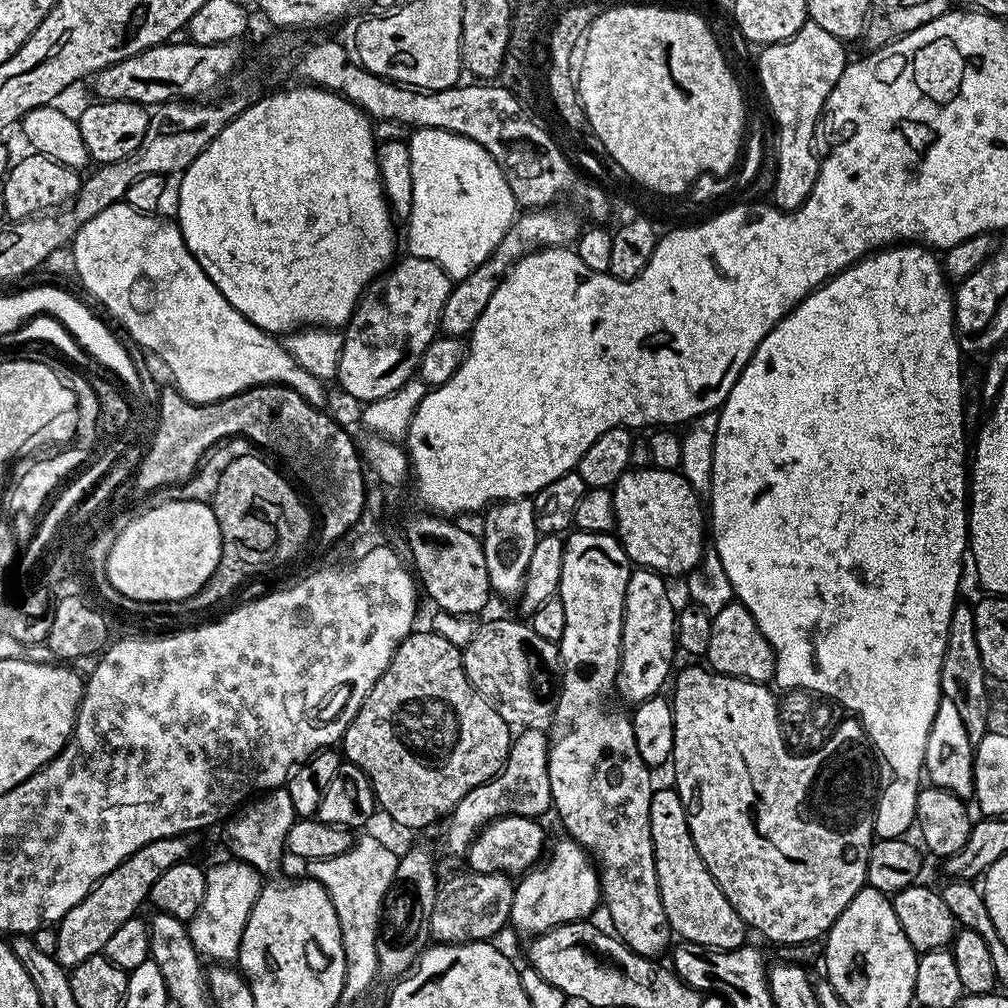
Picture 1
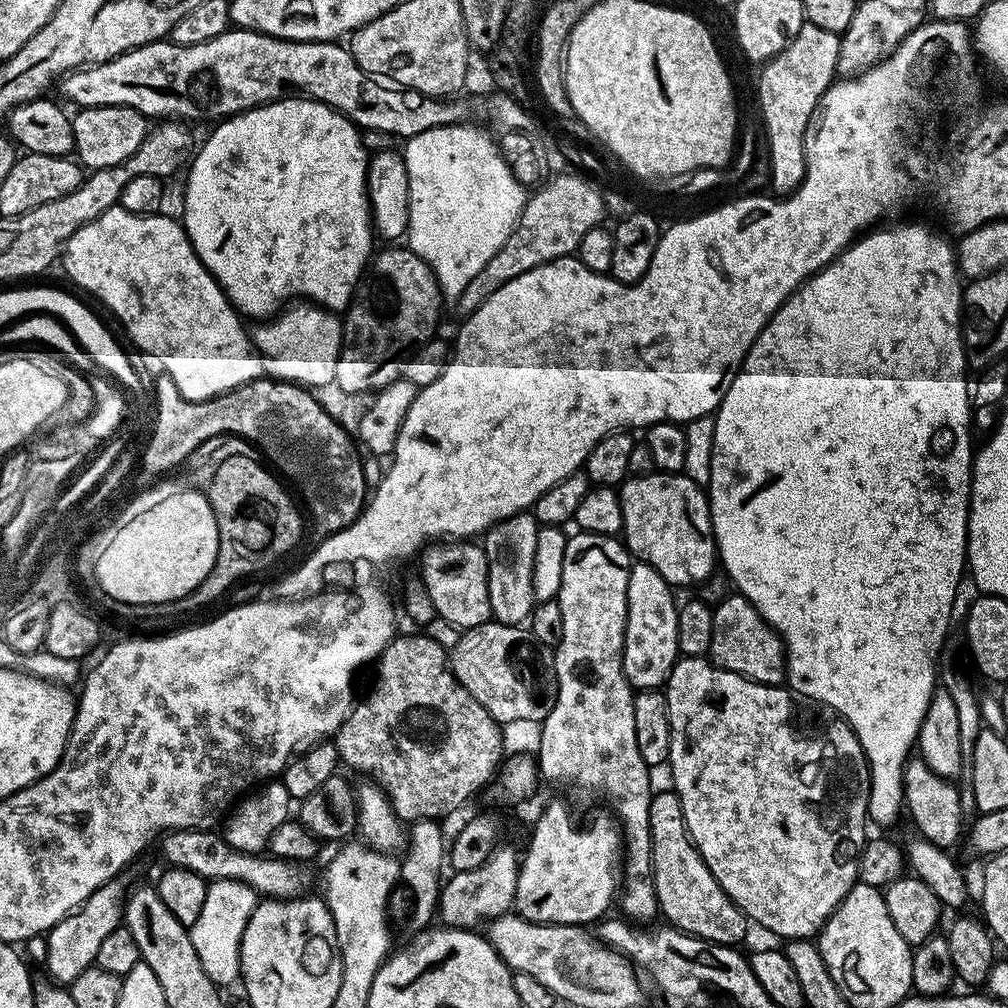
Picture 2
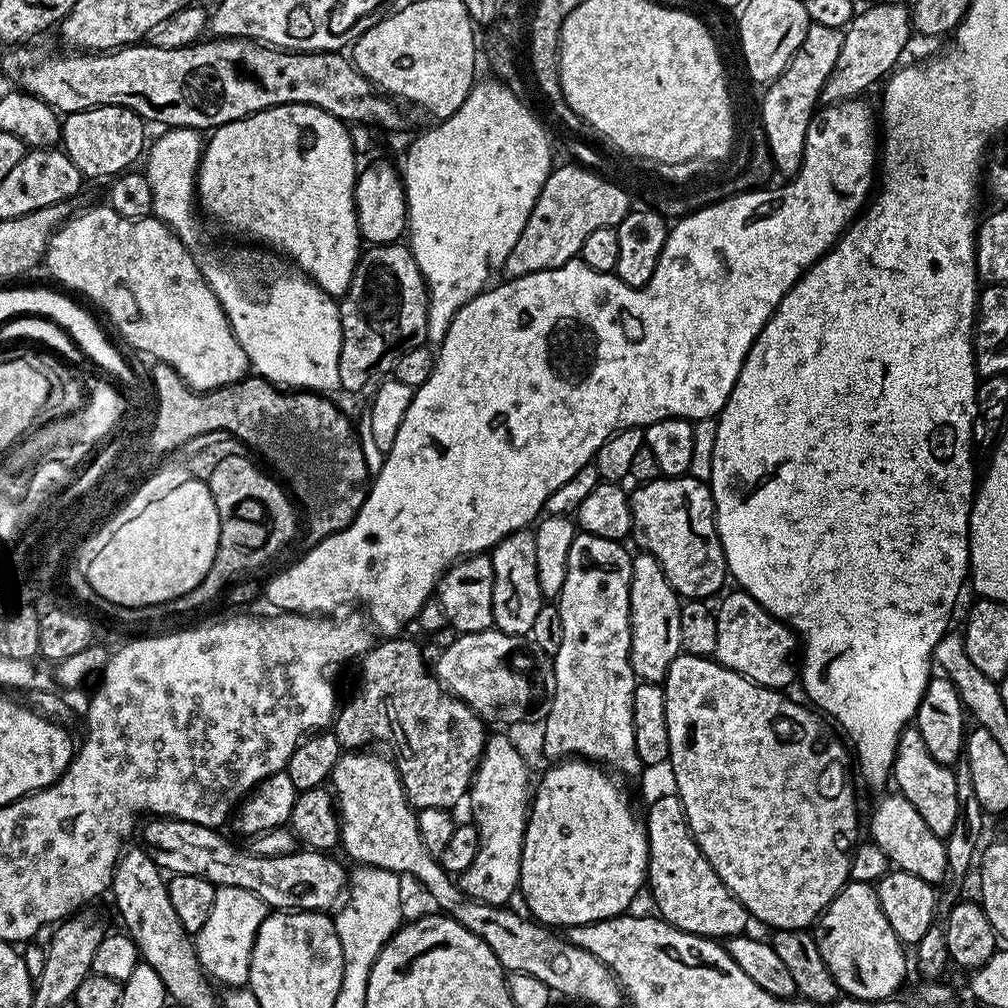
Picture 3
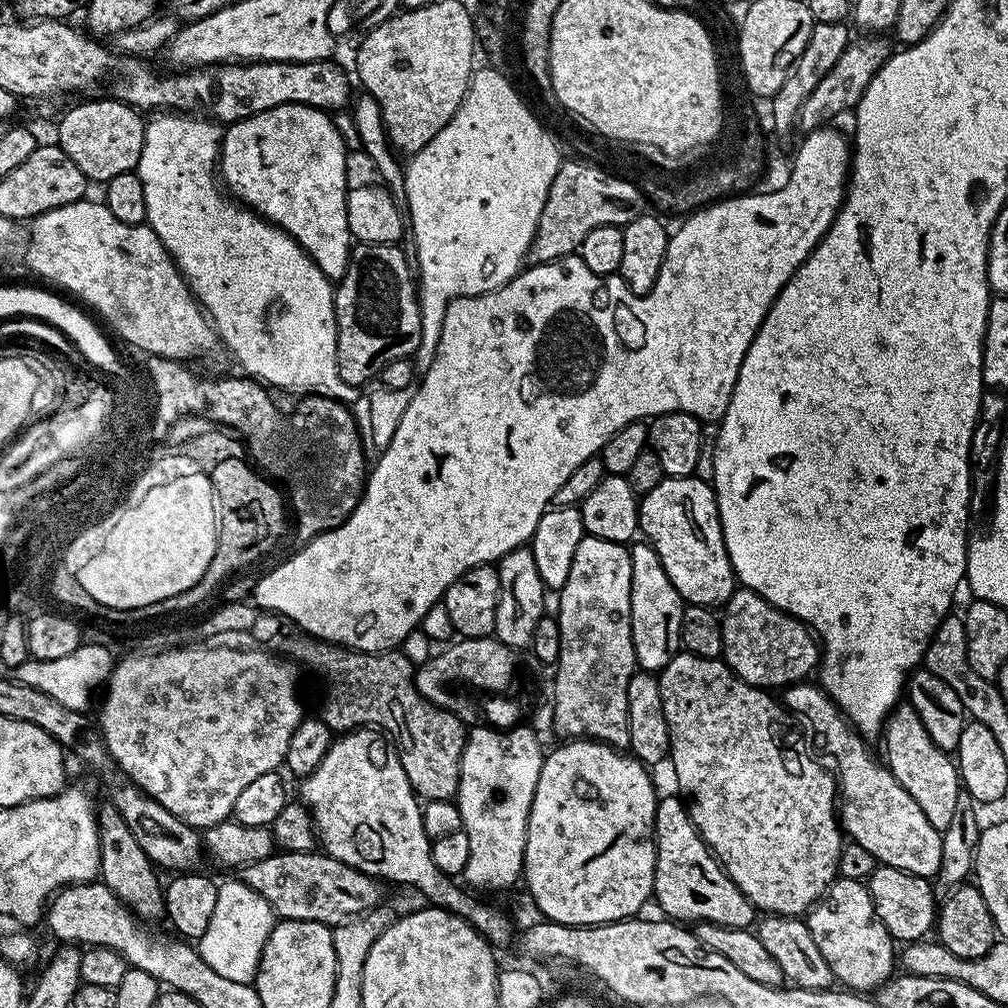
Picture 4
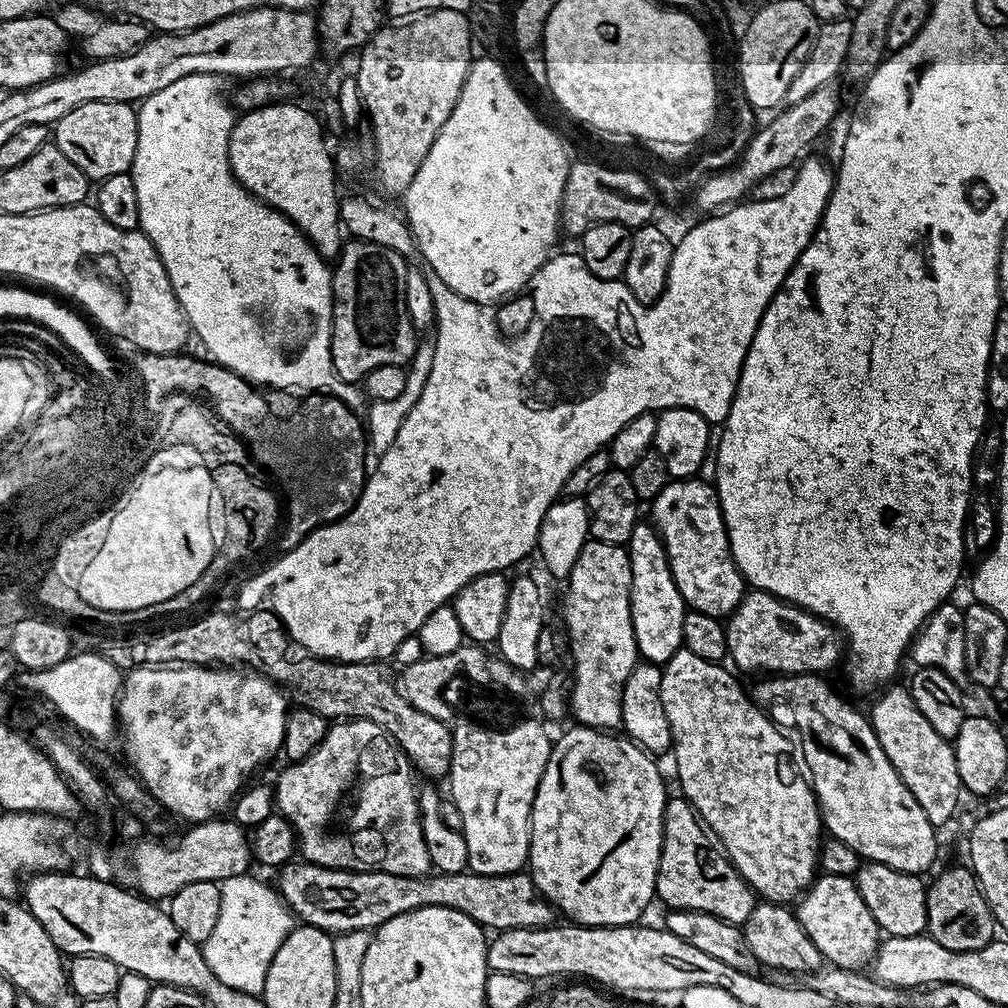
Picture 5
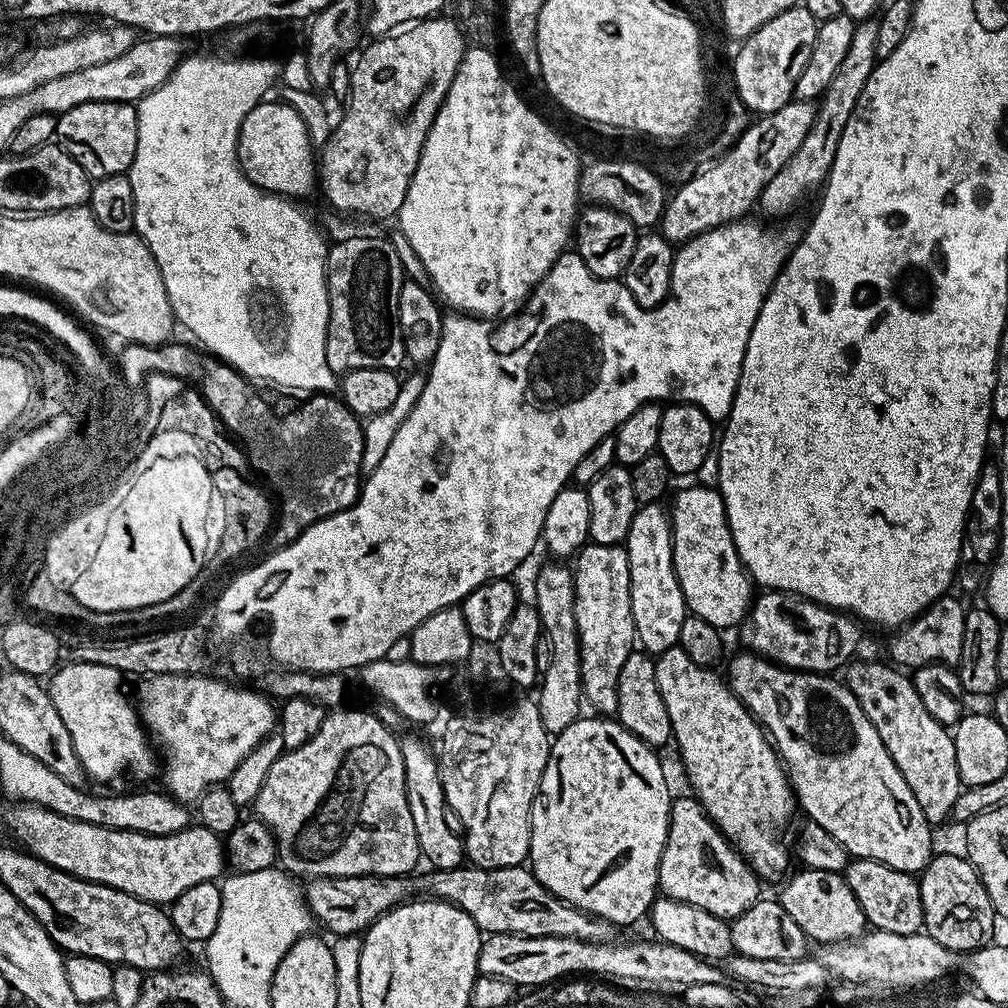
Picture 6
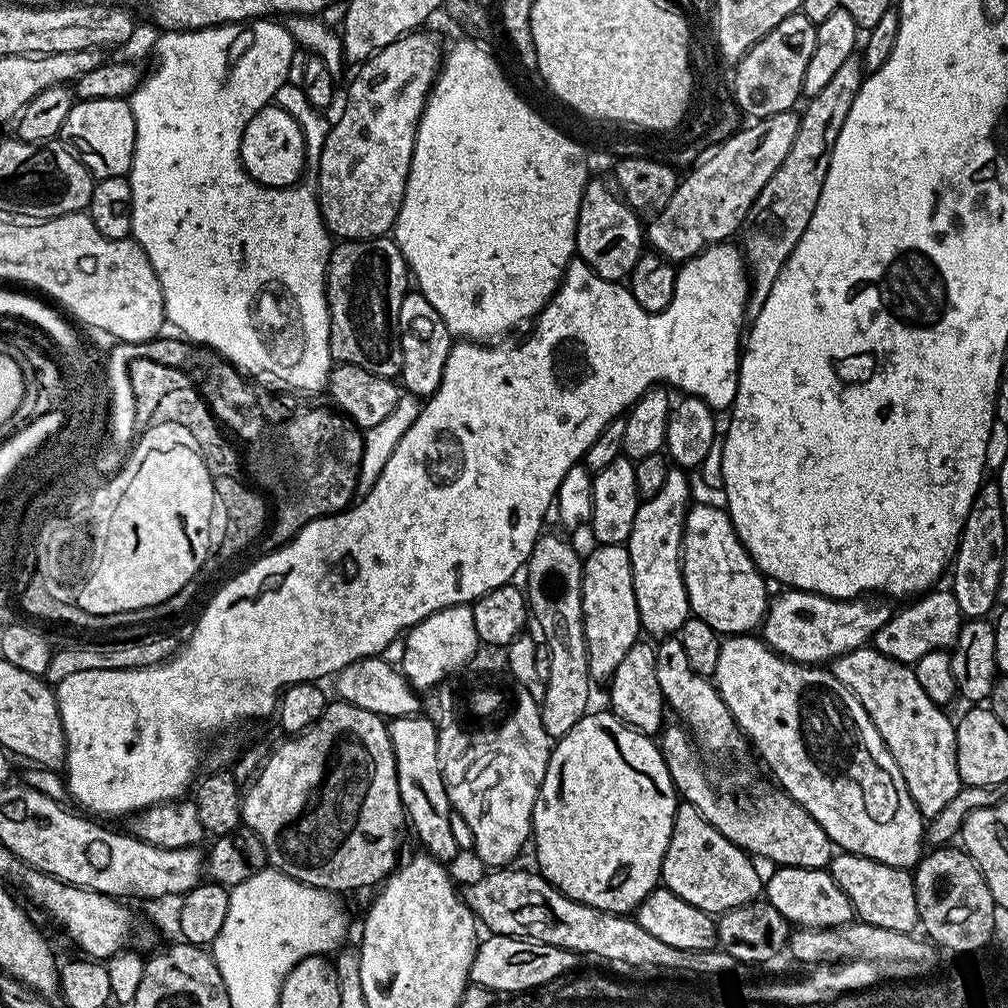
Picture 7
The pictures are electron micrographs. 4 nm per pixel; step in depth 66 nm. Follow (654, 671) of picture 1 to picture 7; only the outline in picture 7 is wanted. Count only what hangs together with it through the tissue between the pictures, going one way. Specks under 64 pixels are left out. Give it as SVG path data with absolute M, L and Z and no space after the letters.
M669 467L666 483L654 498L643 501L634 514L634 530L626 545L634 578L634 598L638 602L640 626L652 638L668 638L679 633L688 621L690 609L680 565L680 547L684 541L684 518L688 515L688 476L683 468Z

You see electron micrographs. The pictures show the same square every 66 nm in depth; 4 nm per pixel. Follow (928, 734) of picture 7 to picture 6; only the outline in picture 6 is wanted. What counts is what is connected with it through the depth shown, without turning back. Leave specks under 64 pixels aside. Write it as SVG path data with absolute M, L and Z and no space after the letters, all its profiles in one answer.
M864 660L861 664L856 663L849 663L846 668L848 689L854 694L854 698L858 698L858 706L862 706L874 730L878 730L878 738L882 738L882 746L886 746L894 766L898 766L902 778L906 778L906 786L910 786L910 794L918 798L918 806L922 806L922 814L926 814L929 824L939 826L944 819L947 821L951 817L954 802L958 802L962 791L958 762L954 754L953 733L945 725L939 724L934 714L926 710L926 706L922 706L922 698L907 671L888 662L871 664L870 661Z

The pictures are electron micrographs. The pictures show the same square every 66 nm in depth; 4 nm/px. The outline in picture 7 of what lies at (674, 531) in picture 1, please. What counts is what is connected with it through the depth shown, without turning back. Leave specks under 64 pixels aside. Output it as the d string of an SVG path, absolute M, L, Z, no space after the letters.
M696 503L689 507L688 515L684 518L680 565L684 571L684 585L691 615L702 618L702 622L706 622L706 626L710 626L715 632L719 632L721 637L752 634L763 625L770 599L769 581L753 562L752 555L744 549L744 543L738 538L732 519L723 507L715 508L712 504Z

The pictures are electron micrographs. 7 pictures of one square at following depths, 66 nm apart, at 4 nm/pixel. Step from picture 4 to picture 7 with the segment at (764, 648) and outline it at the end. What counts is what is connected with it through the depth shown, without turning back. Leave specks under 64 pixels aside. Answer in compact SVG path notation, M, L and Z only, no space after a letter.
M780 590L768 602L762 625L762 639L785 660L809 666L828 666L842 654L865 647L872 635L894 615L893 601L876 594L871 598L835 600L816 592Z

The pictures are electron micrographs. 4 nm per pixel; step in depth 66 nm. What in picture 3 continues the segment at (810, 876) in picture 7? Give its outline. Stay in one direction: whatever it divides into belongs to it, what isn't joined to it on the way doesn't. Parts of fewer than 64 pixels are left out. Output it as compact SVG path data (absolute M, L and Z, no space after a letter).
M857 880L845 884L844 888L833 898L828 909L824 911L814 928L814 937L823 962L833 975L839 991L845 997L854 1000L886 1000L897 995L896 992L904 984L904 975L910 972L910 960L904 957L905 945L890 930L890 922L886 922L886 914L882 914L882 906L876 897L873 885L863 884Z

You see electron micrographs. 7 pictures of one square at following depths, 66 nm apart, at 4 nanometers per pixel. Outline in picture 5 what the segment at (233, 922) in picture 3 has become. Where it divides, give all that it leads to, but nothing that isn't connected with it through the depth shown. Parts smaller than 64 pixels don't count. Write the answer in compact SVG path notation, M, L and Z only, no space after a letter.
M252 874L222 881L222 910L218 910L218 923L202 945L206 966L218 974L219 980L251 996L263 993L266 970L270 970L270 962L274 954L278 954L278 946L282 946L294 927L294 917L287 904L281 900L279 891L268 884L255 880Z

